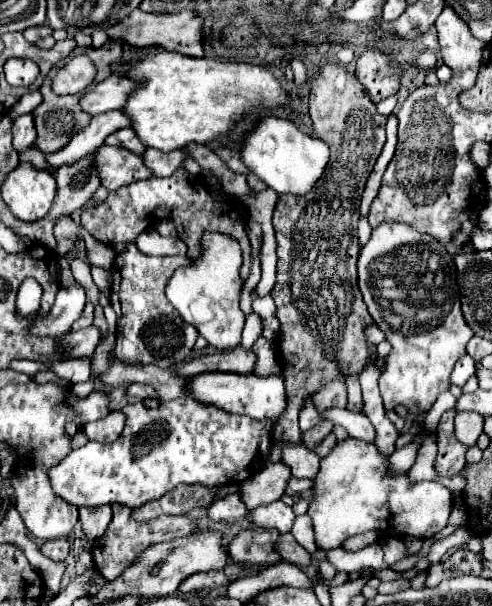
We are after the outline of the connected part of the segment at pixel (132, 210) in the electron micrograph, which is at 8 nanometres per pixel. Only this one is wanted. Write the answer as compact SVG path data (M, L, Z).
M178 168L168 178L148 178L136 184L126 184L116 192L110 192L106 202L98 208L82 212L82 226L100 242L116 244L136 240L140 232L154 226L156 218L172 220L178 228L178 238L188 246L188 258L200 256L200 236L204 232L224 232L234 236L242 246L244 264L240 268L242 280L250 276L250 242L246 234L246 220L234 202L218 202L204 186L204 180L188 174L184 168Z

